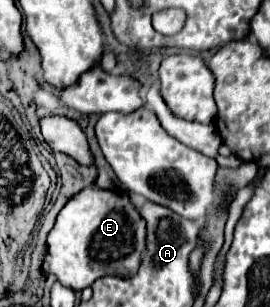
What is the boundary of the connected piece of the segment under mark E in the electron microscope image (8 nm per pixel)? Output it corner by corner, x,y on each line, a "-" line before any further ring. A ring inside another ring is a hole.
90,185
76,193
58,213
56,225
48,233
44,263
48,271
72,291
90,287
96,279
116,273
130,277
136,273
140,255
146,249
146,221
126,195

